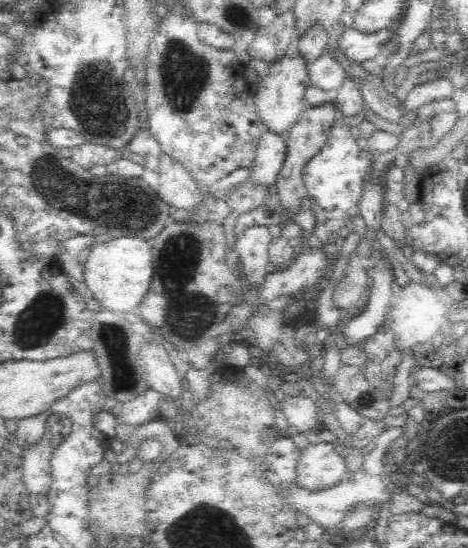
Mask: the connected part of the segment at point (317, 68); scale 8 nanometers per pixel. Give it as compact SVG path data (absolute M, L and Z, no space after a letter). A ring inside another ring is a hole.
M329 53L319 55L307 65L307 76L310 84L332 95L345 78L343 67L330 58Z

